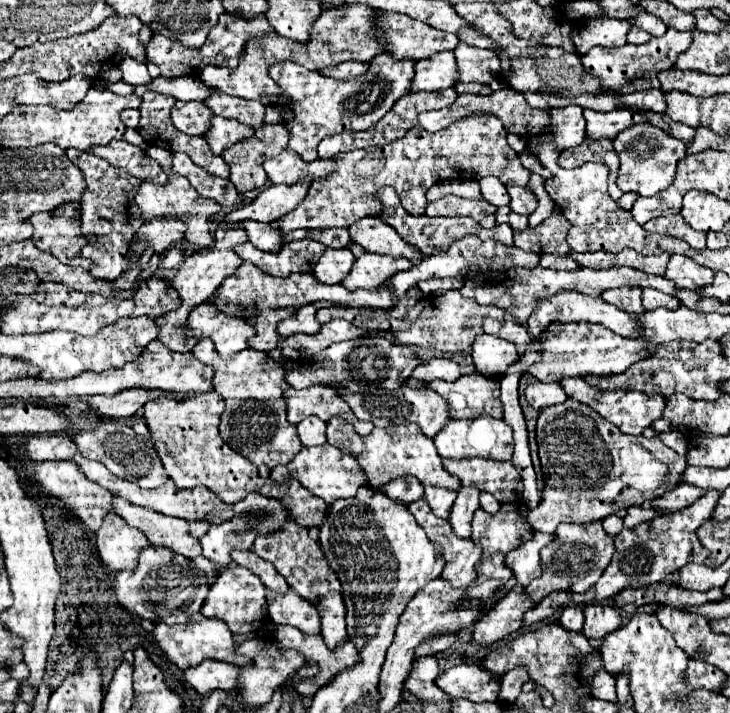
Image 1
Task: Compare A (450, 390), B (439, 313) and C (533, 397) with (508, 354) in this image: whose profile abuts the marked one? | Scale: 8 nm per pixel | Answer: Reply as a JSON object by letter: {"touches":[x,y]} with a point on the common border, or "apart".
{"A":{"touches":[485,374]},"B":{"touches":[475,339]},"C":"apart"}

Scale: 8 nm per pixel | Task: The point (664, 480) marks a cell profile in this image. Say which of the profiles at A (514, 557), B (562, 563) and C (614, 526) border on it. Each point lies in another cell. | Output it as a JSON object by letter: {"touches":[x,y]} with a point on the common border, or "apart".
{"A":{"touches":[543,532]},"B":{"touches":[575,522]},"C":{"touches":[610,515]}}

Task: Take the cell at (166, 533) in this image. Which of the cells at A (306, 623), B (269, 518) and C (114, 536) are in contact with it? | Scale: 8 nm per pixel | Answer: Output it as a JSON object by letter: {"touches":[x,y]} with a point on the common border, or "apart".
{"A":"apart","B":{"touches":[200,546]},"C":{"touches":[133,526]}}

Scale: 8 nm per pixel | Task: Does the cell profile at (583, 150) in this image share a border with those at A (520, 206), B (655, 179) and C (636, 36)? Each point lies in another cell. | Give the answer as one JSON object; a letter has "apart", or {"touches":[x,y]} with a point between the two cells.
{"A":"apart","B":{"touches":[618,167]},"C":"apart"}

